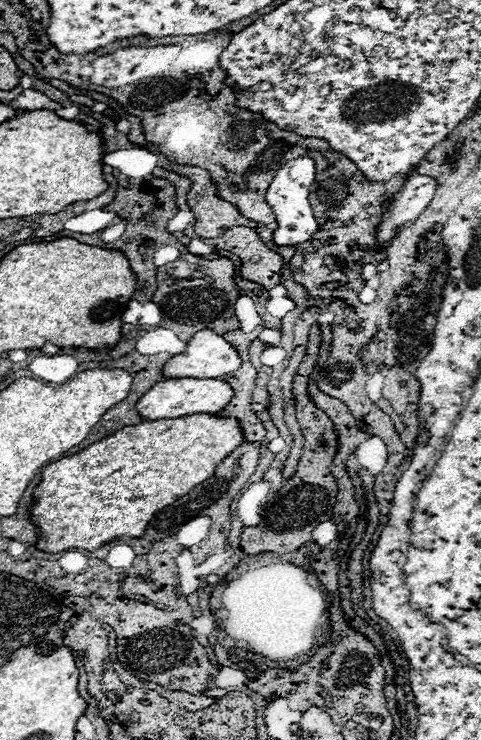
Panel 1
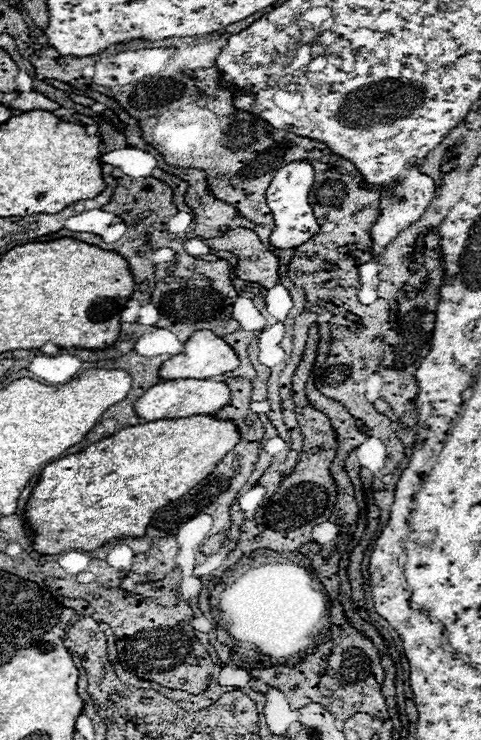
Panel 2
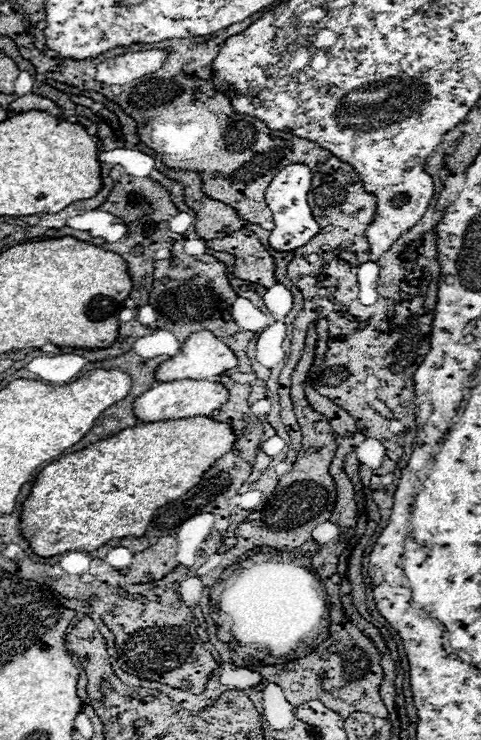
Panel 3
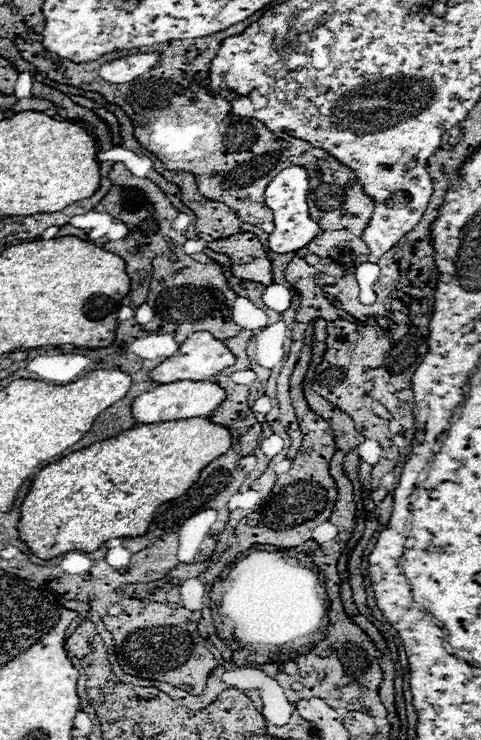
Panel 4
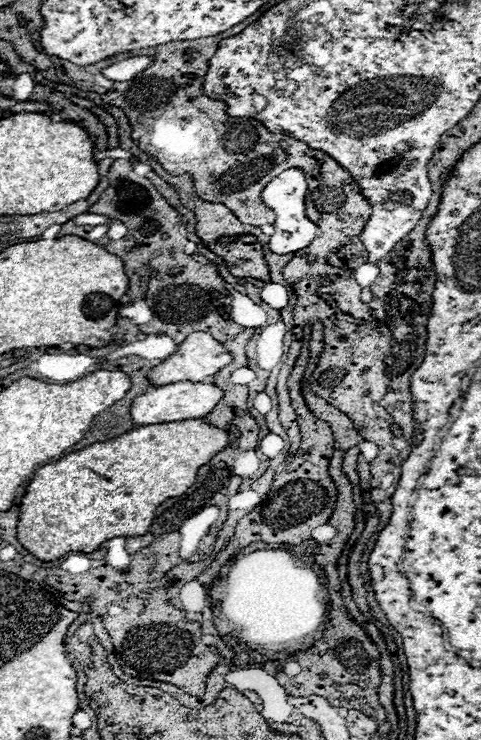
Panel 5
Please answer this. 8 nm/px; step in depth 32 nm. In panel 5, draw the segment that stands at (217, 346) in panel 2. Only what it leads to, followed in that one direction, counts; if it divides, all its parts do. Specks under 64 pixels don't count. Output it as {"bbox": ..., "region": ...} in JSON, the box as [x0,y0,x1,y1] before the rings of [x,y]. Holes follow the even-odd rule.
{"bbox":[148,332,232,386],"region":[[[192,332],[176,350],[176,354],[172,354],[168,360],[164,360],[162,364],[154,366],[148,374],[148,380],[154,386],[162,386],[162,384],[172,384],[172,382],[180,382],[180,380],[190,380],[190,382],[202,382],[210,376],[214,376],[216,372],[220,372],[224,366],[232,364],[232,354],[212,338],[212,334],[208,332]]]}

